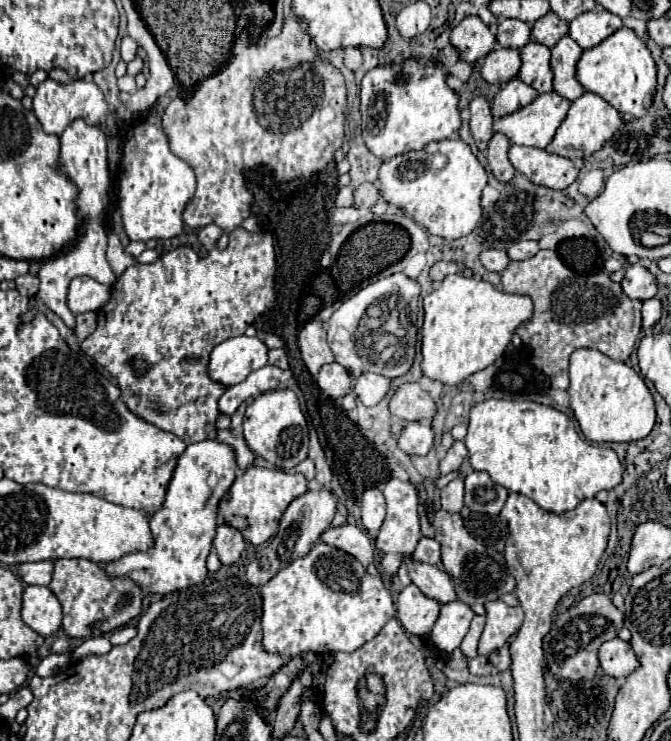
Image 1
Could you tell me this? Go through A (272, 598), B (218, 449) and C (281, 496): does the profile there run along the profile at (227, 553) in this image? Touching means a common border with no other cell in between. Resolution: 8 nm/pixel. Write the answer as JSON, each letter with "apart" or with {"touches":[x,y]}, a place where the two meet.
{"A":"apart","B":{"touches":[214,537]},"C":{"touches":[236,530]}}

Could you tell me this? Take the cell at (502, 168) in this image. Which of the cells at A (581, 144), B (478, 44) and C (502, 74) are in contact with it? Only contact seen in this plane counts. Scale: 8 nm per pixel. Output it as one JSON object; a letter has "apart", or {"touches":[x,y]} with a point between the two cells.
{"A":"apart","B":"apart","C":"apart"}

